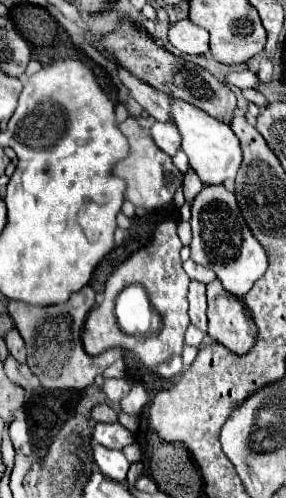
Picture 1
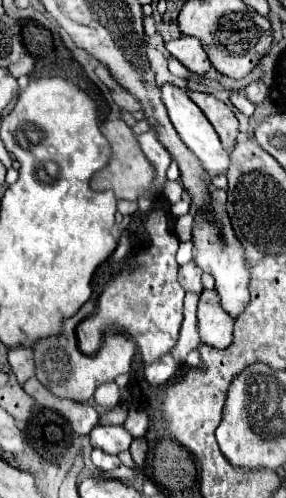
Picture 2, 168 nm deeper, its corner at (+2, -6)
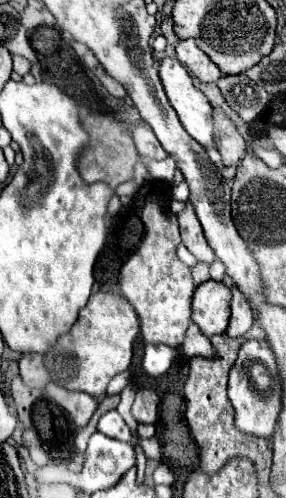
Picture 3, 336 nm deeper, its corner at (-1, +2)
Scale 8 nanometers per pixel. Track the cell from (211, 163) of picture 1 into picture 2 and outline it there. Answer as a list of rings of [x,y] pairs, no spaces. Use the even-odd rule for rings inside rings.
[[[163,84],[161,90],[163,90],[163,102],[167,106],[169,118],[171,118],[173,126],[175,126],[177,134],[195,152],[195,156],[201,160],[201,164],[205,166],[209,176],[217,176],[217,174],[227,172],[227,168],[229,168],[229,154],[223,150],[217,132],[211,128],[211,122],[205,118],[201,108],[175,84]]]

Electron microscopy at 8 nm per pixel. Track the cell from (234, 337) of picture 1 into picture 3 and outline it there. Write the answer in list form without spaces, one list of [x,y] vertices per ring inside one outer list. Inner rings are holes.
[[[208,280],[194,290],[192,320],[204,336],[224,334],[230,322],[230,292],[222,282]]]

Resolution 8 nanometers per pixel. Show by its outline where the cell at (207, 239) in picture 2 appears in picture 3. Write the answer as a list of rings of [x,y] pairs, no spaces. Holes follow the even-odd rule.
[[[226,280],[230,292],[232,292],[232,316],[230,316],[230,326],[226,330],[228,336],[242,336],[250,326],[252,326],[252,318],[254,318],[254,310],[250,306],[250,302],[246,300],[246,296],[240,292],[238,286],[234,286],[230,280]]]

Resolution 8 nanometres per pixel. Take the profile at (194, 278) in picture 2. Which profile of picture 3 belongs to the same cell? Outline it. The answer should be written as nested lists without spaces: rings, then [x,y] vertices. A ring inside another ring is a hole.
[[[186,204],[186,210],[178,216],[180,222],[180,234],[182,234],[182,242],[186,244],[186,248],[194,254],[194,258],[198,262],[206,262],[212,264],[216,260],[214,250],[208,246],[208,240],[204,236],[204,230],[200,226],[200,220],[192,208],[192,204]]]

